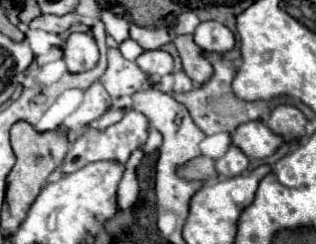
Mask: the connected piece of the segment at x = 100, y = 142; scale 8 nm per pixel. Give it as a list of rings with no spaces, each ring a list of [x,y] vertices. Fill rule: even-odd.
[[[135,110],[125,112],[125,116],[117,124],[109,126],[107,130],[103,130],[103,132],[99,132],[99,130],[87,130],[81,138],[77,138],[75,142],[71,142],[69,144],[69,152],[65,156],[63,172],[67,172],[67,174],[75,172],[79,168],[83,168],[83,166],[87,166],[91,162],[99,162],[99,160],[127,162],[129,156],[131,156],[131,152],[137,150],[137,148],[141,148],[145,144],[147,134],[149,134],[149,120],[147,120],[147,116],[141,114],[141,112],[135,112]]]

